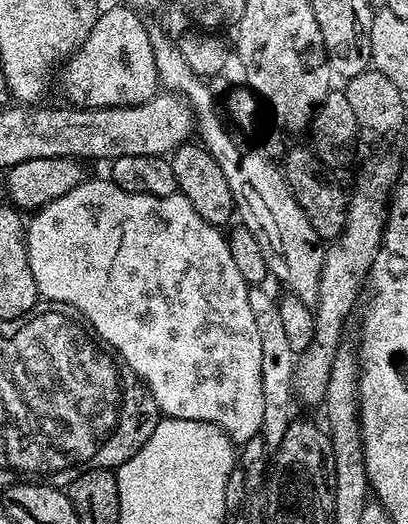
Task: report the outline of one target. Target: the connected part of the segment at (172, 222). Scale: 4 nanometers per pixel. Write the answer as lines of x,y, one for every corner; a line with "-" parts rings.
88,179
77,187
73,187
73,191
61,195
61,199
53,199
48,205
34,210
30,217
25,225
29,271
33,271
33,283
37,283
40,298
47,303
73,307
78,316
82,317
87,324
92,325
95,334
106,345
111,346
123,362
138,375
139,380
147,386
163,417
213,423
221,427
235,443
242,443
260,436
264,412
261,342
260,336
257,335
256,321
249,308
249,285
233,263
226,236
216,226
205,223
205,219
201,219
201,215
193,211
193,203
189,203
189,199
185,199
178,191
168,197
137,195
129,191
121,191
121,187
117,187
109,179
103,179
103,181

